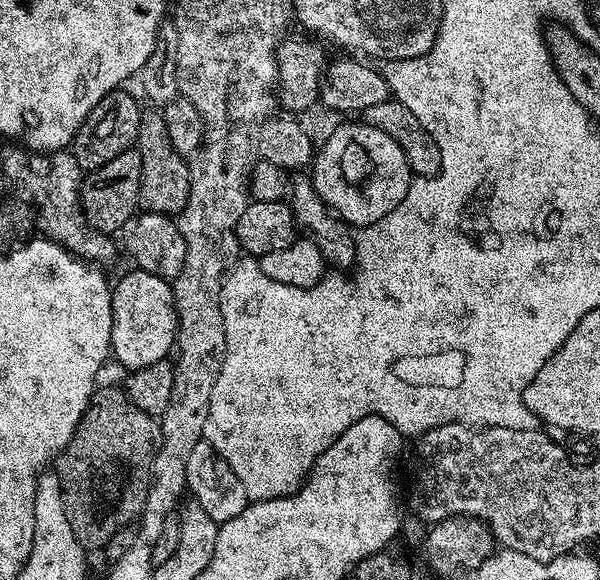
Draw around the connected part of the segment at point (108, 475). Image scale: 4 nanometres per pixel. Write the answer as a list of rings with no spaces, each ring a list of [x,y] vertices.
[[[96,387],[91,396],[91,405],[87,407],[83,421],[79,423],[75,437],[57,460],[59,495],[65,510],[65,518],[69,518],[69,526],[73,530],[75,541],[82,548],[103,550],[113,538],[113,534],[122,527],[138,521],[143,515],[145,498],[151,485],[151,467],[162,440],[163,431],[159,429],[158,419],[136,406],[122,387]]]

